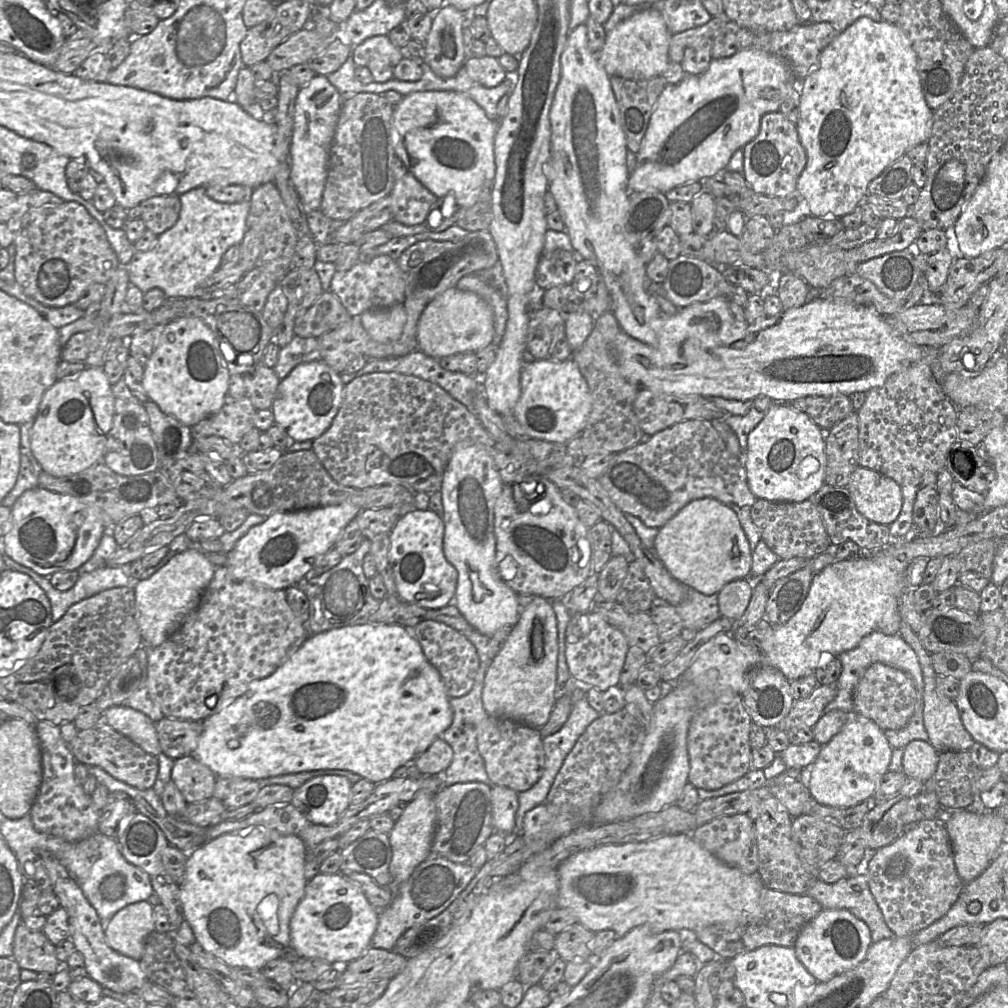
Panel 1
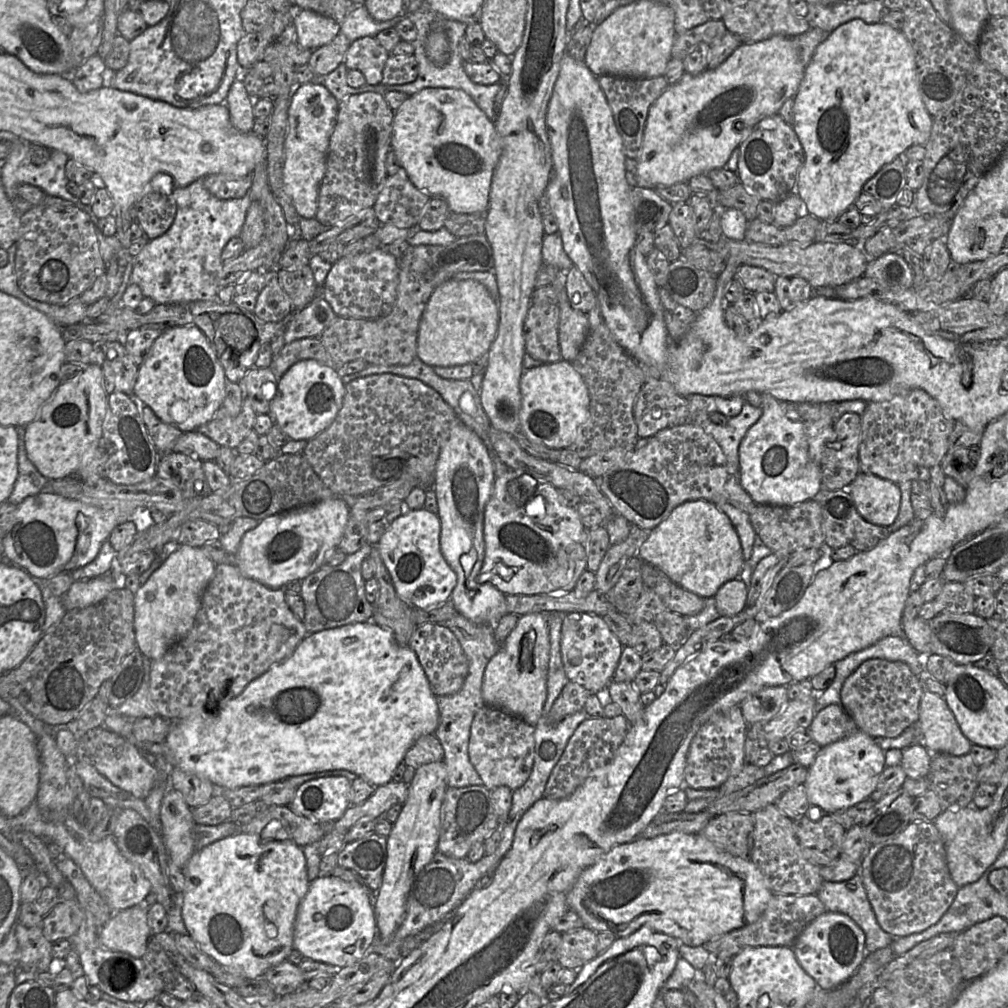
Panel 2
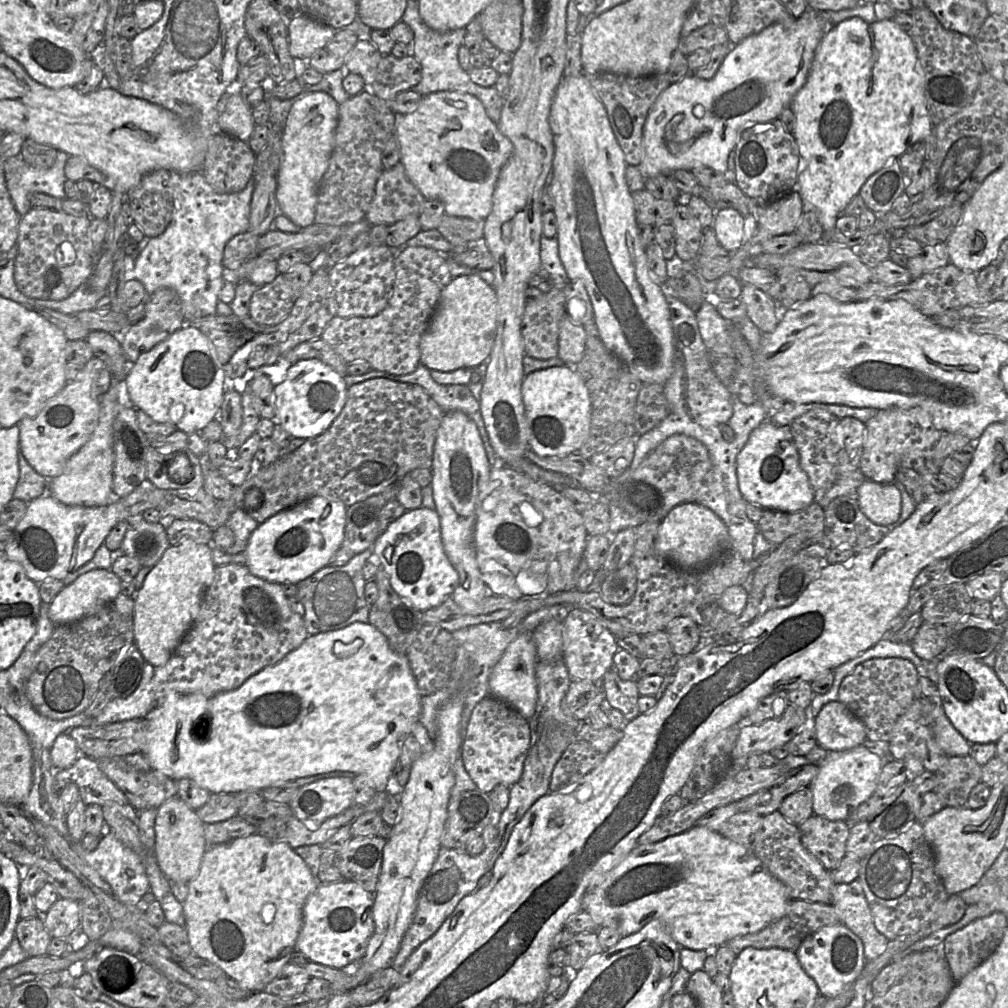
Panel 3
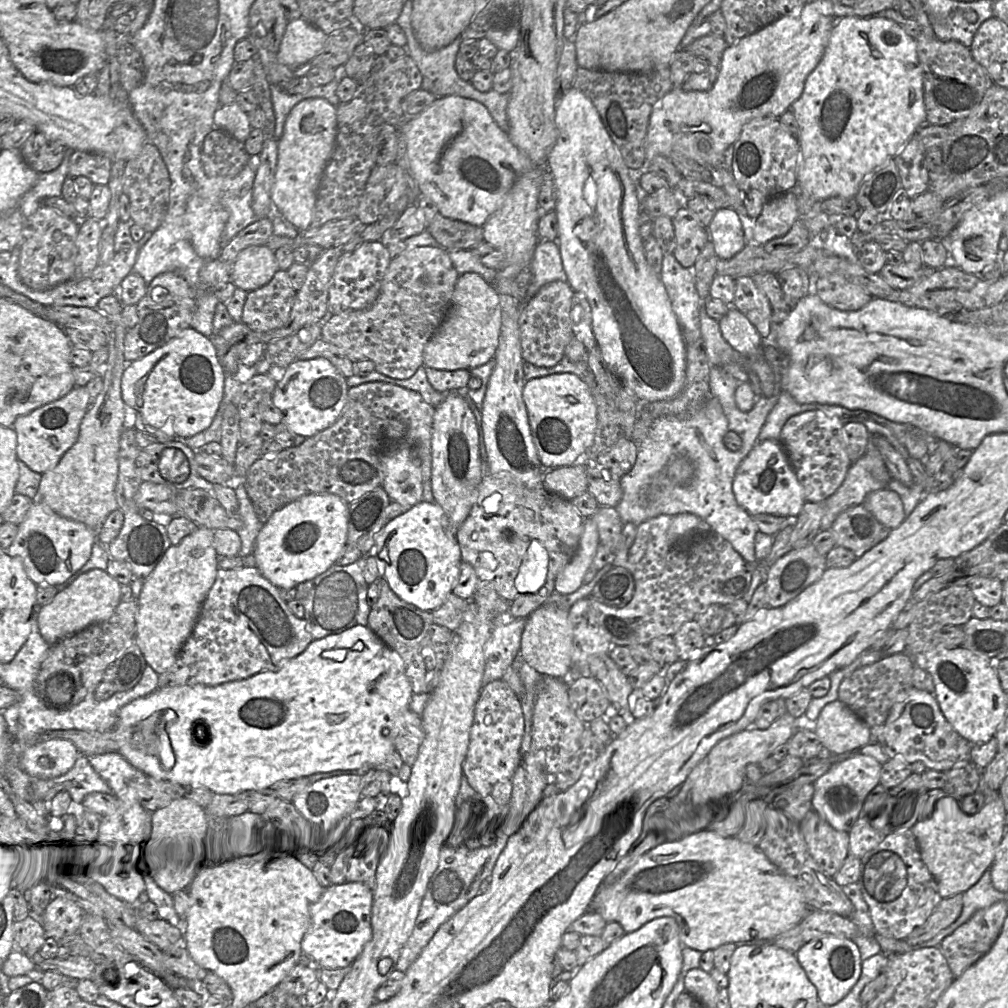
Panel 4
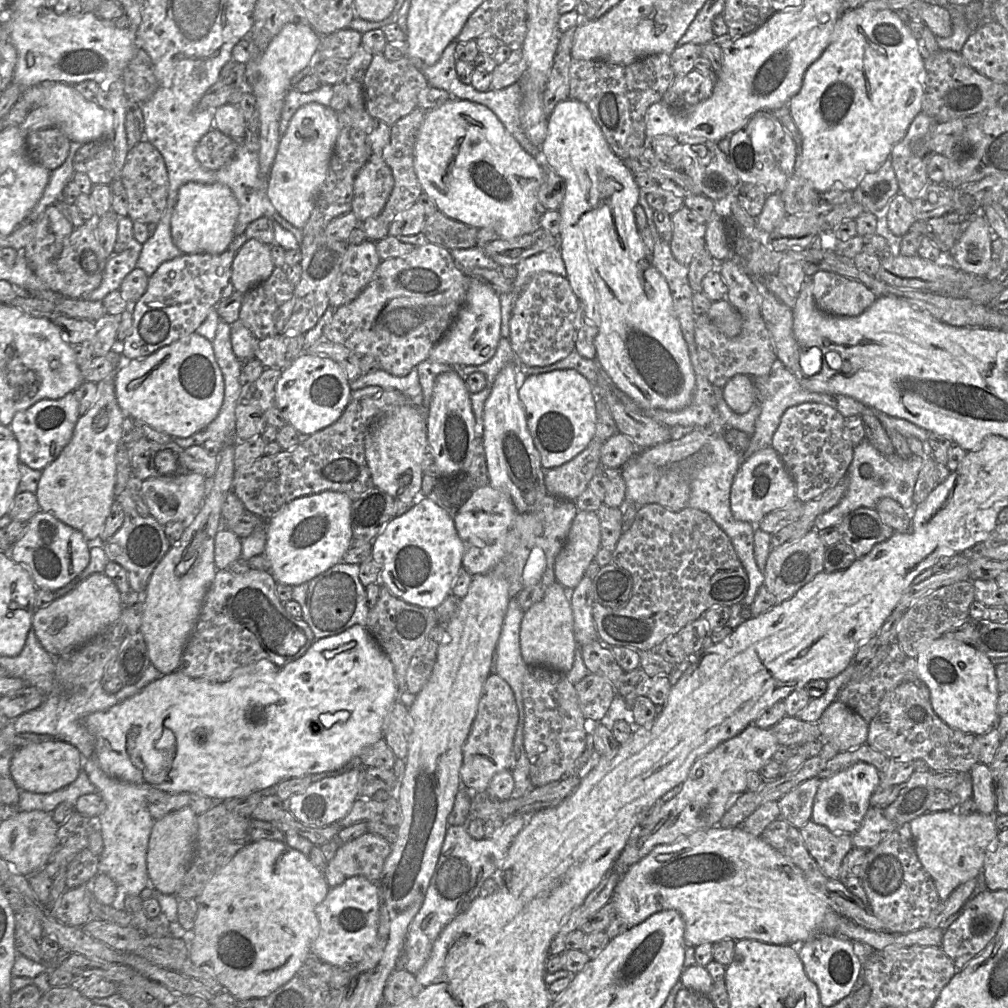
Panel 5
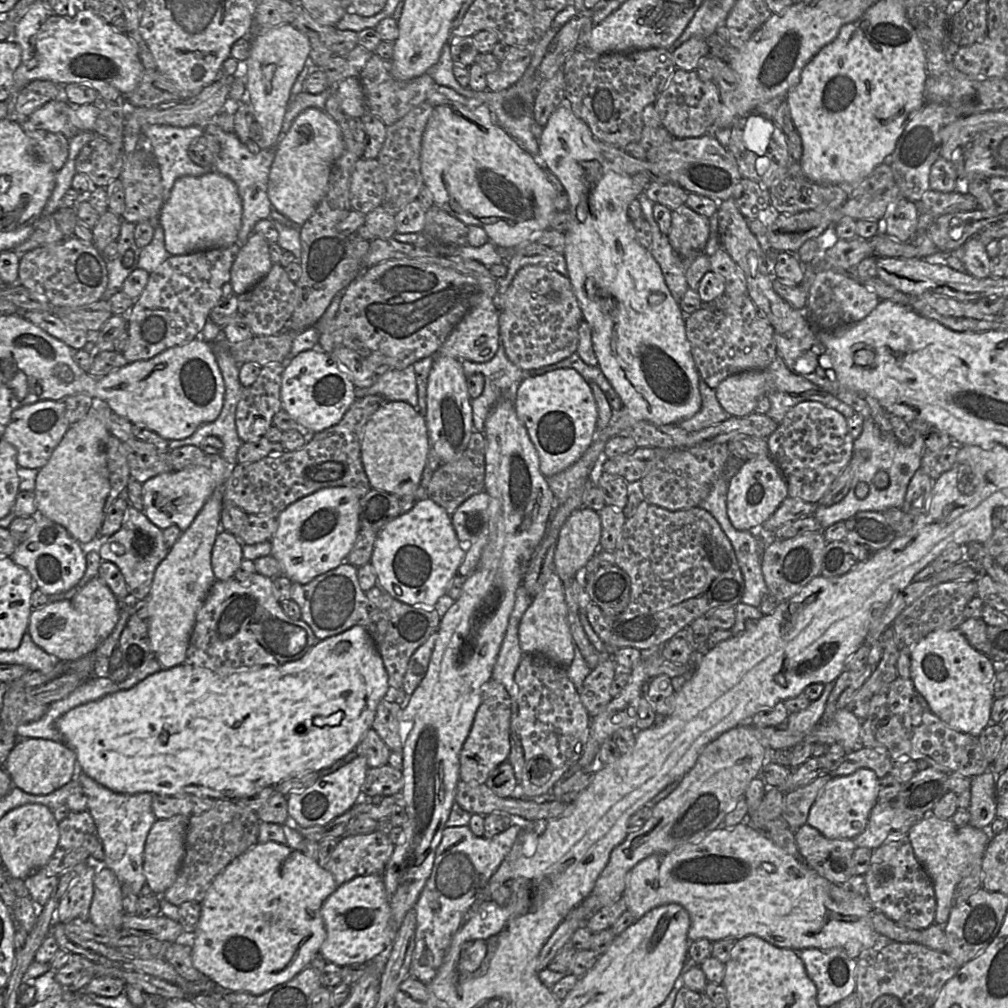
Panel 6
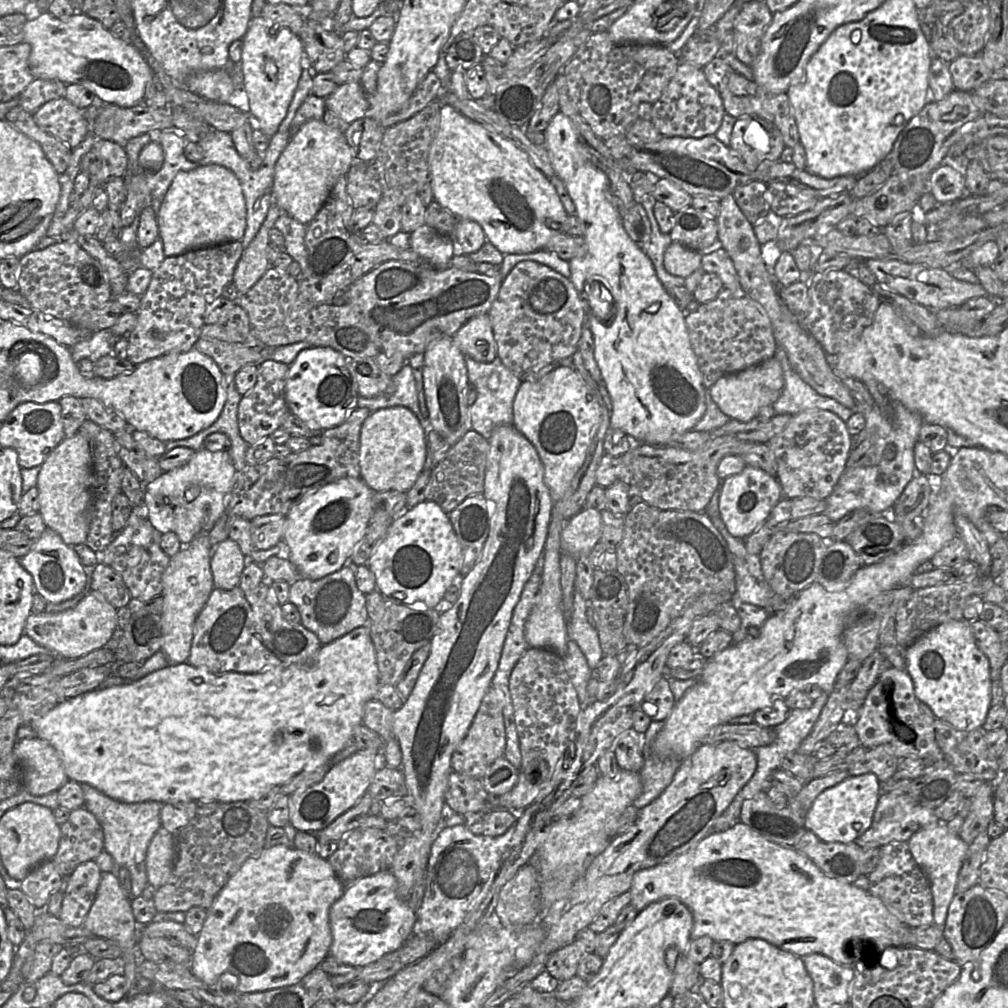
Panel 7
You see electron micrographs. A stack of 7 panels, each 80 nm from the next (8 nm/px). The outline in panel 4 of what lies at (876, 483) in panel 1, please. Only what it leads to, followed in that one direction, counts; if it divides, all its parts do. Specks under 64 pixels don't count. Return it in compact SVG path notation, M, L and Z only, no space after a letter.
M888 488L871 492L863 503L879 522L895 529L907 518L898 493Z

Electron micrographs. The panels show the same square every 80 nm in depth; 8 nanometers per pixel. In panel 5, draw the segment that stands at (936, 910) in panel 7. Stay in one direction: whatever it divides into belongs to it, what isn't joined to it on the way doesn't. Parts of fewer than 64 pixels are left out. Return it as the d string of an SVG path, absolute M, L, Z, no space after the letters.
M951 811L925 813L910 824L917 856L934 882L940 901L946 900L961 884L978 878L983 870L988 847L996 839L996 812L961 816Z

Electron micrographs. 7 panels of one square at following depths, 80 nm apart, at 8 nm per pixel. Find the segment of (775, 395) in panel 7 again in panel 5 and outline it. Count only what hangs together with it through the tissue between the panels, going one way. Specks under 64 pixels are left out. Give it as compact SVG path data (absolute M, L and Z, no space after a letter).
M738 374L732 377L723 387L723 398L737 414L747 413L754 405L755 386L752 377Z

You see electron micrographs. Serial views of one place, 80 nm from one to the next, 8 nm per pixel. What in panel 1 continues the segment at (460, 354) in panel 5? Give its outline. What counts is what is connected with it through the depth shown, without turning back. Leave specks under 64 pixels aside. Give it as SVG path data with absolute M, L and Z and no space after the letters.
M452 287L434 297L422 312L417 349L438 360L453 354L478 352L493 342L494 332L494 314L489 303L473 291Z

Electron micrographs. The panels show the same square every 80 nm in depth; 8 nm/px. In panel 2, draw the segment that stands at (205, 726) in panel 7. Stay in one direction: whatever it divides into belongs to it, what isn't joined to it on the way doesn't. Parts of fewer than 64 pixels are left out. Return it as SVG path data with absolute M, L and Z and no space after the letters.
M368 621L307 634L290 657L273 665L264 674L251 681L241 694L223 702L219 710L207 716L203 724L197 724L197 717L193 717L193 714L170 722L171 728L165 740L164 757L172 767L204 777L216 788L263 786L292 776L328 770L348 770L378 787L392 781L395 769L403 762L407 750L419 737L435 733L439 724L439 708L436 695L431 690L415 652L409 646L399 645L390 629Z

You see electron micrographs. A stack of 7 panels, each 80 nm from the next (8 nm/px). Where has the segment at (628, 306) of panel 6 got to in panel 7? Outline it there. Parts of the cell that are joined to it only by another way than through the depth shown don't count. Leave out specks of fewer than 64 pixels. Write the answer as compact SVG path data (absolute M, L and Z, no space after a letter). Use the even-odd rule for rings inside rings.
M559 111L543 133L544 146L555 174L565 184L575 205L575 214L585 227L583 237L586 254L568 261L571 271L569 279L584 302L585 323L594 339L594 358L611 397L612 412L608 429L623 431L635 444L667 446L672 435L692 430L706 410L705 386L690 343L684 313L658 279L650 258L626 233L621 214L609 200L609 179L597 164L598 161L579 142L570 118ZM589 279L599 281L602 291L595 297L598 289L598 286L595 286L585 290L588 296L599 303L607 303L608 299L610 301L604 323L590 310L588 301L582 297L584 286Z

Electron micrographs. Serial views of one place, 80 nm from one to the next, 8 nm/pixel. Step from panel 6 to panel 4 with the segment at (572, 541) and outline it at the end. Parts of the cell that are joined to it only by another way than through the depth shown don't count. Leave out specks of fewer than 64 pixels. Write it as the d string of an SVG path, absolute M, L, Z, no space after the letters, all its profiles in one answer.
M591 517L584 518L583 532L577 551L556 577L556 593L568 595L581 587L583 578L593 563L599 544L600 540L596 523Z

